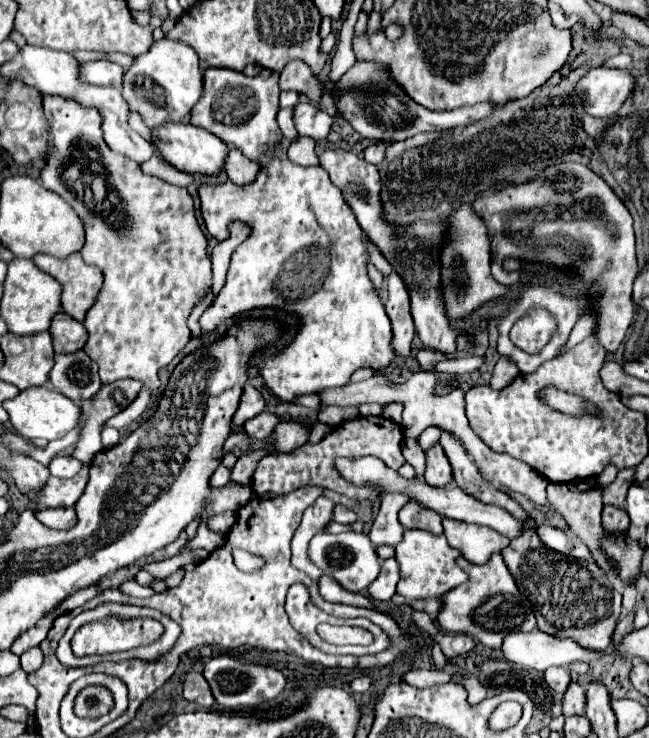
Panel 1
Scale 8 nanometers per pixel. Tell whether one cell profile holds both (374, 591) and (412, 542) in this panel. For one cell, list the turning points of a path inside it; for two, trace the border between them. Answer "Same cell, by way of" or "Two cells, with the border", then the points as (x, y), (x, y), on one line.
Two cells, with the border (394, 557), (397, 559), (397, 562), (400, 566), (400, 578), (399, 582), (397, 582), (396, 593)

